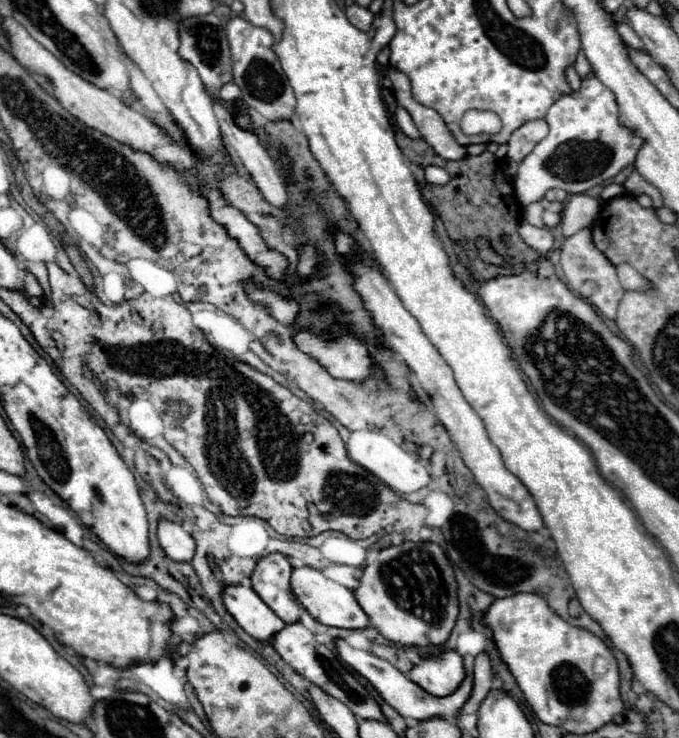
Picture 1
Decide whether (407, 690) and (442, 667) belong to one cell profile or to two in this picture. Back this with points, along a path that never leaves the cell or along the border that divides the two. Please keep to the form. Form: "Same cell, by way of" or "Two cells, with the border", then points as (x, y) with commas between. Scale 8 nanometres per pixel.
Two cells, with the border (406, 674), (413, 683), (417, 683), (421, 689), (435, 696)

